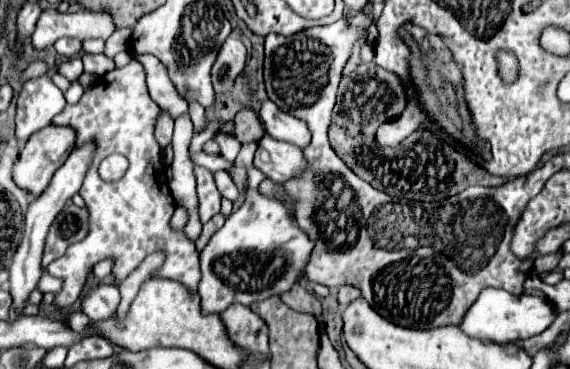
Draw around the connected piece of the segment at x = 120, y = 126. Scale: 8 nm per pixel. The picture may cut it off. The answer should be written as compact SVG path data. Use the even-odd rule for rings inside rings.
M130 61L124 67L124 73L120 71L120 75L114 73L100 77L91 89L84 91L82 99L76 105L66 105L64 111L58 113L54 119L56 125L70 125L76 129L76 145L82 145L90 139L98 141L94 163L88 169L88 175L80 189L80 195L84 197L90 211L90 233L80 243L70 245L60 259L48 265L50 275L64 279L64 289L56 293L54 301L58 307L70 307L80 297L80 291L92 267L106 257L116 259L112 273L116 275L116 281L122 281L144 261L146 255L162 249L166 251L166 261L162 269L156 271L156 275L176 279L188 285L192 291L196 291L196 285L200 281L198 257L178 257L178 231L170 227L174 203L164 179L165 165L161 147L154 137L155 122L161 109L152 101L146 89L146 71L136 69L136 65L140 67L138 61ZM112 153L122 153L130 161L130 167L120 181L108 183L100 179L98 163Z

